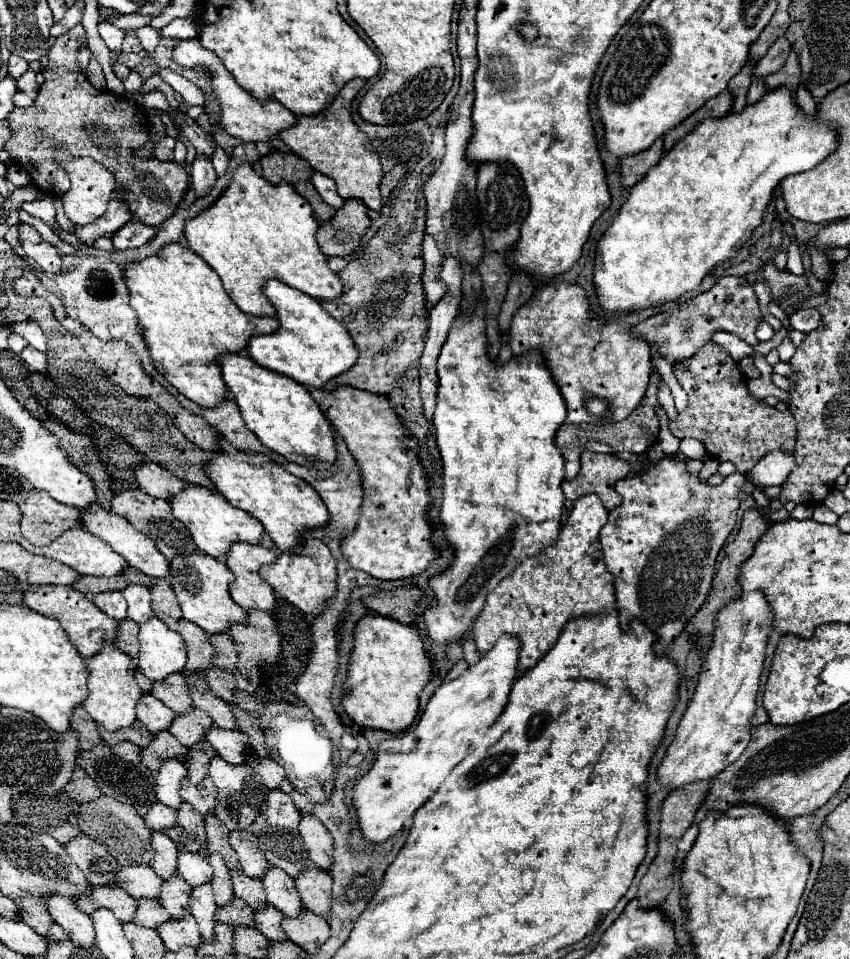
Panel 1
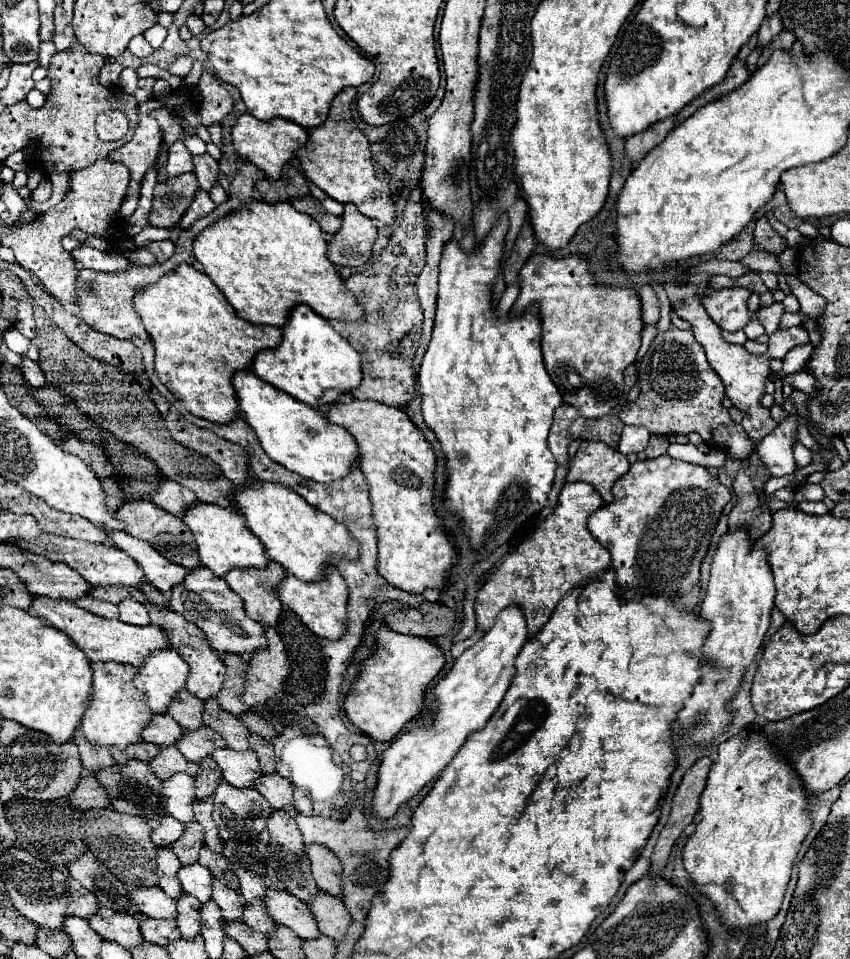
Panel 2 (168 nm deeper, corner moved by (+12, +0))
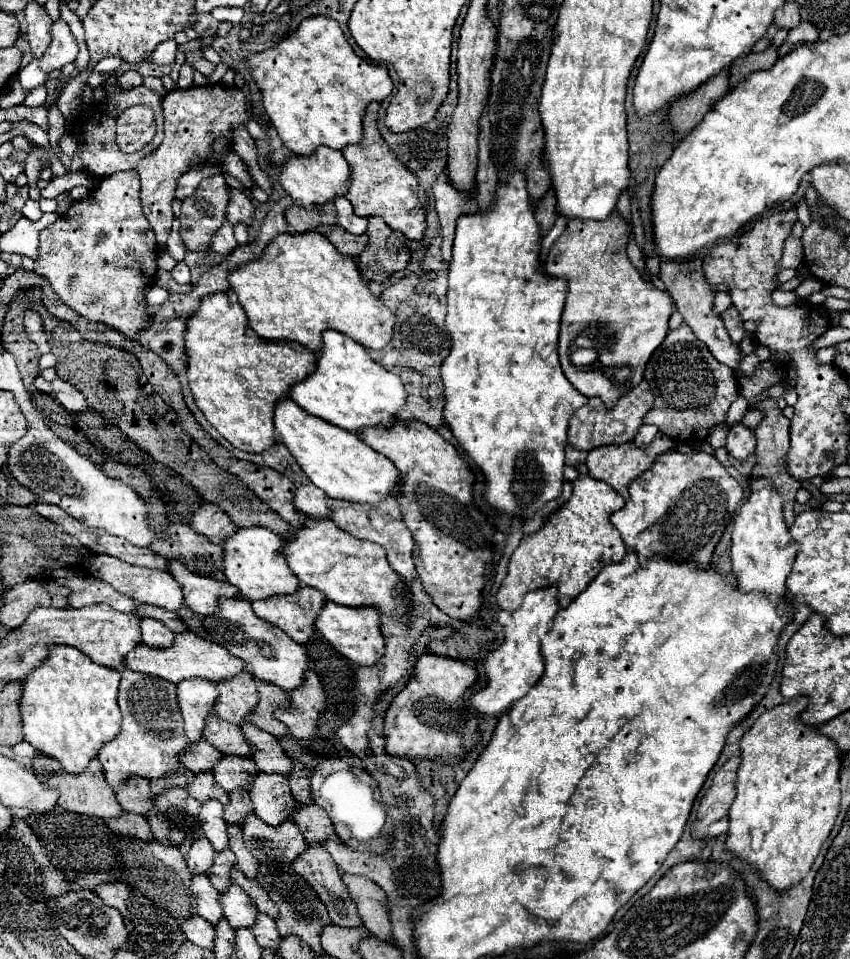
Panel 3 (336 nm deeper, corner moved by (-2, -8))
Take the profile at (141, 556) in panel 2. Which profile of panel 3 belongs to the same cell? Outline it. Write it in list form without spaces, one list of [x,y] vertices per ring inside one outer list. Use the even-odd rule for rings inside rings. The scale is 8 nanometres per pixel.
[[[169,561],[171,565],[171,575],[183,585],[183,595],[185,595],[185,605],[193,609],[199,615],[213,615],[219,611],[219,599],[241,599],[243,595],[225,581],[215,581],[209,577],[199,577],[191,571],[187,571],[181,563]]]

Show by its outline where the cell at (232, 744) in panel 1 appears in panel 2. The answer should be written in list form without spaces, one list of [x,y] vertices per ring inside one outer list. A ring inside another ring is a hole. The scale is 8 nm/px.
[[[229,747],[215,749],[213,759],[217,761],[223,773],[223,779],[239,789],[253,787],[253,781],[261,775],[257,755],[251,749],[245,749],[245,751],[235,751]]]

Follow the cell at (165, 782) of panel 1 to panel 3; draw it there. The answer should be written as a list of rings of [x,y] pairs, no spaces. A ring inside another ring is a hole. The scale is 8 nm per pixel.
[[[219,801],[203,803],[201,821],[203,821],[203,833],[211,841],[211,845],[217,851],[227,849],[229,837],[227,837],[227,821],[223,819],[223,805]]]

